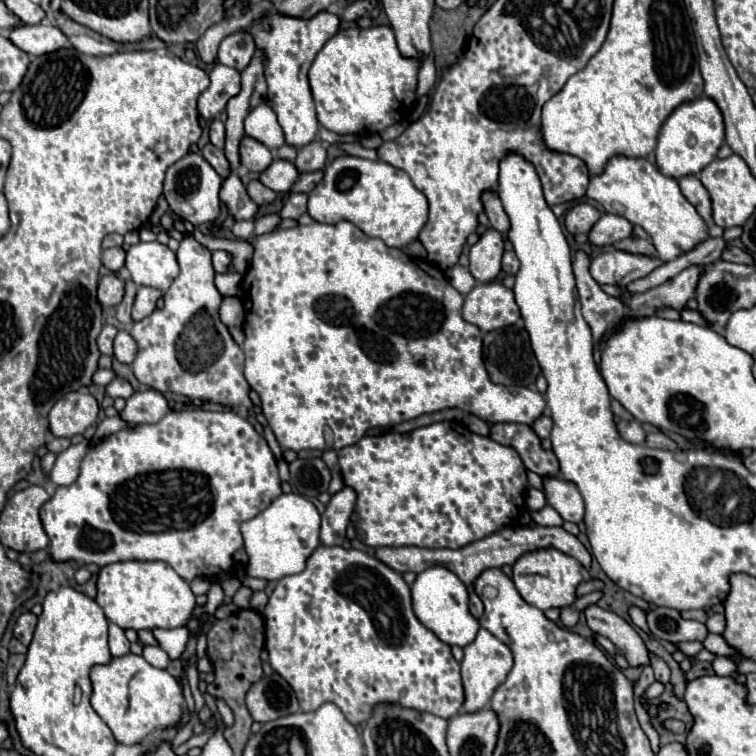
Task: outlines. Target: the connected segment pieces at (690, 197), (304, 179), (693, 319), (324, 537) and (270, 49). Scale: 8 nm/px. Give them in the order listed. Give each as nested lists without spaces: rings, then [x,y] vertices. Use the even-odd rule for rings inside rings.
[[[685,175],[679,179],[679,187],[683,191],[683,195],[687,197],[687,201],[697,209],[697,213],[701,215],[701,219],[705,221],[705,225],[711,229],[709,235],[711,237],[721,237],[723,235],[723,229],[717,227],[711,219],[711,201],[709,201],[709,193],[707,189],[703,187],[703,183],[699,181],[697,175]],[[715,227],[715,231],[713,231]]]
[[[313,171],[313,173],[303,173],[299,177],[299,181],[293,185],[293,191],[301,191],[301,193],[309,193],[319,181],[323,179],[323,171]]]
[[[683,307],[679,313],[681,313],[683,321],[689,321],[689,323],[695,323],[695,325],[701,325],[701,327],[711,327],[711,323],[707,323],[707,319],[703,319],[703,315],[699,315],[697,309]]]
[[[343,487],[337,495],[331,497],[323,521],[321,521],[321,543],[323,545],[341,545],[345,539],[345,529],[349,517],[355,509],[355,491],[351,487]]]
[[[275,11],[263,15],[261,19],[255,19],[249,27],[257,49],[267,55],[267,59],[263,59],[265,79],[269,87],[267,103],[275,111],[279,125],[283,127],[285,141],[293,147],[303,147],[317,137],[319,123],[315,117],[315,103],[307,73],[319,49],[325,45],[327,39],[339,33],[339,29],[341,17],[329,11],[319,11],[319,15],[313,15],[311,19],[291,19],[289,15],[279,15],[279,11]]]

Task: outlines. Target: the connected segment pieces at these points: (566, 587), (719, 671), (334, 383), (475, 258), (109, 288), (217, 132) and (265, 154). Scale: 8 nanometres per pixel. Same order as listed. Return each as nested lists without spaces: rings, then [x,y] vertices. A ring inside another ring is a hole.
[[[539,549],[525,553],[513,565],[513,583],[521,597],[533,607],[571,607],[577,599],[577,587],[583,583],[579,563],[557,549]]]
[[[716,657],[711,665],[715,674],[722,677],[731,676],[736,670],[736,664],[728,657]]]
[[[339,221],[335,225],[325,225],[325,223],[311,223],[311,225],[297,225],[291,229],[281,229],[281,231],[271,231],[265,235],[255,237],[253,241],[255,253],[251,267],[247,275],[243,277],[241,289],[239,291],[243,297],[245,305],[245,379],[247,383],[259,393],[261,399],[261,409],[263,415],[273,429],[281,449],[343,449],[347,445],[357,443],[369,429],[375,427],[393,427],[401,421],[415,419],[425,413],[435,413],[447,407],[459,407],[471,415],[477,415],[479,419],[487,423],[525,423],[533,425],[545,411],[547,403],[539,391],[527,389],[527,387],[507,387],[507,385],[495,385],[489,381],[483,359],[481,359],[481,331],[473,323],[467,323],[461,317],[463,309],[463,295],[455,291],[433,263],[415,259],[405,255],[401,249],[391,249],[387,247],[381,239],[365,235],[361,229],[357,229],[349,221]]]
[[[489,229],[481,239],[471,247],[469,253],[469,271],[479,283],[493,281],[501,271],[503,255],[503,237],[495,229]]]
[[[107,275],[107,277],[101,277],[99,279],[99,303],[101,305],[119,305],[121,299],[123,299],[123,287],[125,287],[125,281],[121,281],[119,277],[115,275]]]
[[[213,119],[211,121],[211,127],[209,127],[209,137],[211,137],[211,143],[219,149],[223,149],[225,145],[225,125],[221,119]]]
[[[243,137],[241,139],[239,153],[241,153],[241,163],[249,171],[255,171],[255,173],[265,171],[271,165],[271,161],[273,161],[271,151],[263,143],[259,143],[257,139],[253,139],[253,137]]]

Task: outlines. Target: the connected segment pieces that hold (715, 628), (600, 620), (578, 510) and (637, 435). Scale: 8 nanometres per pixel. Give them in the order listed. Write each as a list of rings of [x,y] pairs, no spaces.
[[[713,613],[709,619],[707,619],[707,629],[711,633],[723,633],[725,631],[725,615],[719,615],[719,613]]]
[[[589,605],[585,609],[585,617],[589,627],[607,637],[609,641],[613,641],[617,645],[617,649],[621,649],[629,661],[631,667],[647,667],[651,665],[651,657],[649,651],[643,643],[643,639],[639,637],[637,629],[633,629],[625,619],[621,619],[619,615],[611,613],[611,611],[603,611],[597,605]]]
[[[561,477],[557,479],[545,479],[545,495],[547,503],[563,517],[563,521],[571,523],[581,523],[583,521],[583,499],[577,487]]]
[[[619,421],[617,425],[621,437],[629,443],[645,443],[645,431],[637,421]]]

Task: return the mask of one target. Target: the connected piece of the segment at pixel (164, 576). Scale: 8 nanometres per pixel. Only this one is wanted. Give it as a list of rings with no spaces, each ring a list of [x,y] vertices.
[[[123,561],[123,563],[113,563],[113,565],[103,567],[99,571],[95,601],[105,611],[105,617],[111,623],[119,625],[121,629],[135,629],[135,631],[185,627],[191,621],[193,609],[195,609],[195,595],[191,593],[189,583],[183,581],[175,573],[175,569],[163,561]]]

